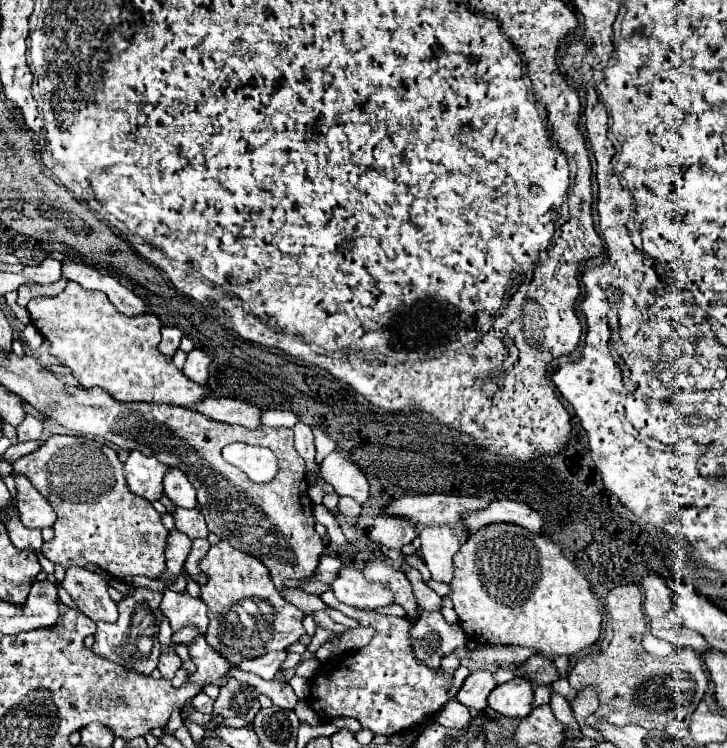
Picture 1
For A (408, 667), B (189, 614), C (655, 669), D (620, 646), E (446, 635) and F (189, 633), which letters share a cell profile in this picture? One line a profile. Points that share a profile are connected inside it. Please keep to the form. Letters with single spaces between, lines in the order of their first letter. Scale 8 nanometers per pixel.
A
B
C D
E
F

